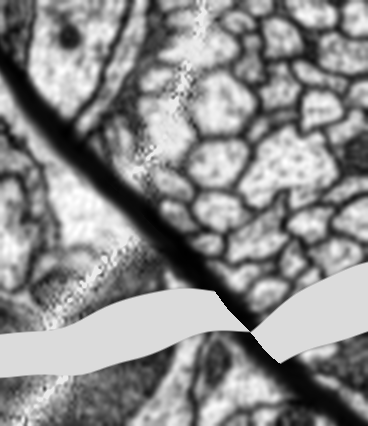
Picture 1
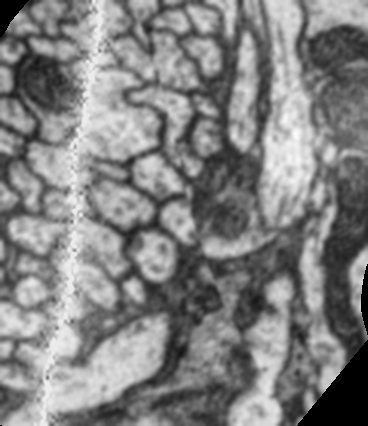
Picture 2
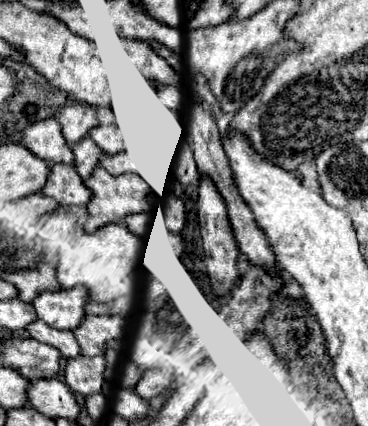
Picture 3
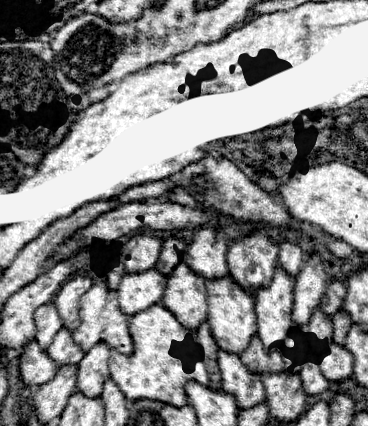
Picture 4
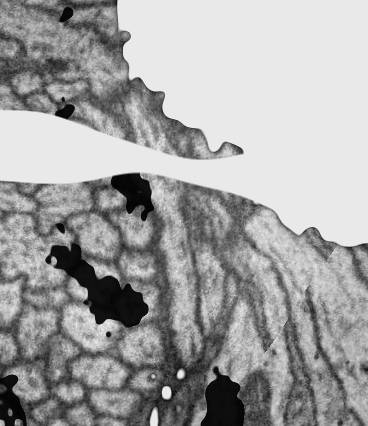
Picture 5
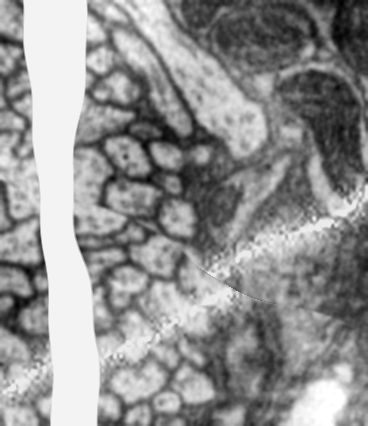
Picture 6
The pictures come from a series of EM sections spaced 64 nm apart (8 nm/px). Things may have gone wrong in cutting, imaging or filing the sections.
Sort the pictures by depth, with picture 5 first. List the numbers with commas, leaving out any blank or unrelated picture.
5, 1, 3, 4, 2, 6

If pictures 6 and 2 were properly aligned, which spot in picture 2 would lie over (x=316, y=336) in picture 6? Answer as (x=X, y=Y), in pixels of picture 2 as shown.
(x=193, y=372)

